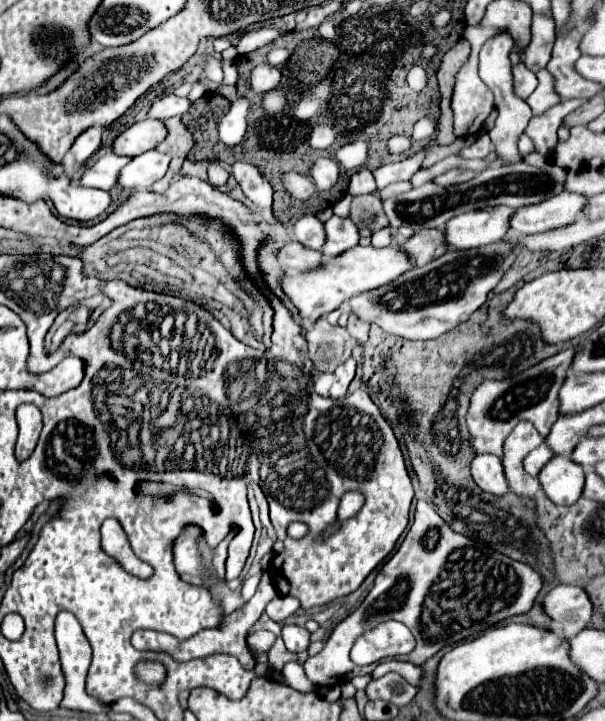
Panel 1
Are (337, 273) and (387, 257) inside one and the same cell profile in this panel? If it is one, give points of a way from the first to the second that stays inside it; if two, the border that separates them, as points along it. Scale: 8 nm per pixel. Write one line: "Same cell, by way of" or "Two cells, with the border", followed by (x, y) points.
Same cell, by way of (362, 266)

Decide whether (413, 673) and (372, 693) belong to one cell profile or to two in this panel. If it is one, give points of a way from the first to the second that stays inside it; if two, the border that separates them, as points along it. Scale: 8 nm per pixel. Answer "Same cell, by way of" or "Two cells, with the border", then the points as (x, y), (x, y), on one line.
Two cells, with the border (374, 678), (378, 679), (383, 677), (383, 675), (396, 673), (418, 688)

